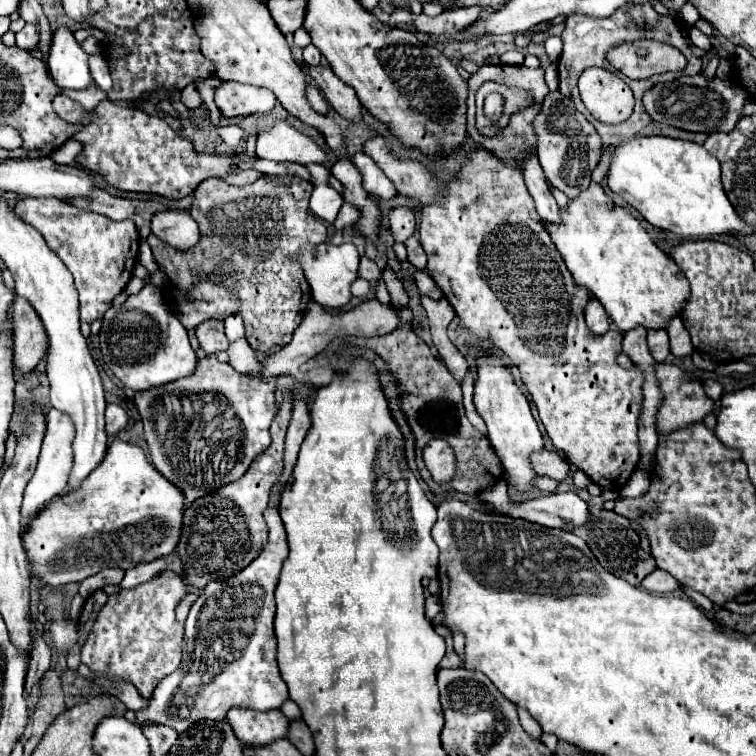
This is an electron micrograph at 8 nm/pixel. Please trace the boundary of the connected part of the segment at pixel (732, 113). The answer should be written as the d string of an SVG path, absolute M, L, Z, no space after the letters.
M682 75L674 81L654 85L644 93L642 103L646 113L658 121L666 123L684 131L694 133L728 133L734 129L736 121L740 119L740 111L744 103L748 101L748 93L744 93L744 87L734 85L732 81L722 81L718 77L706 79L700 75Z

